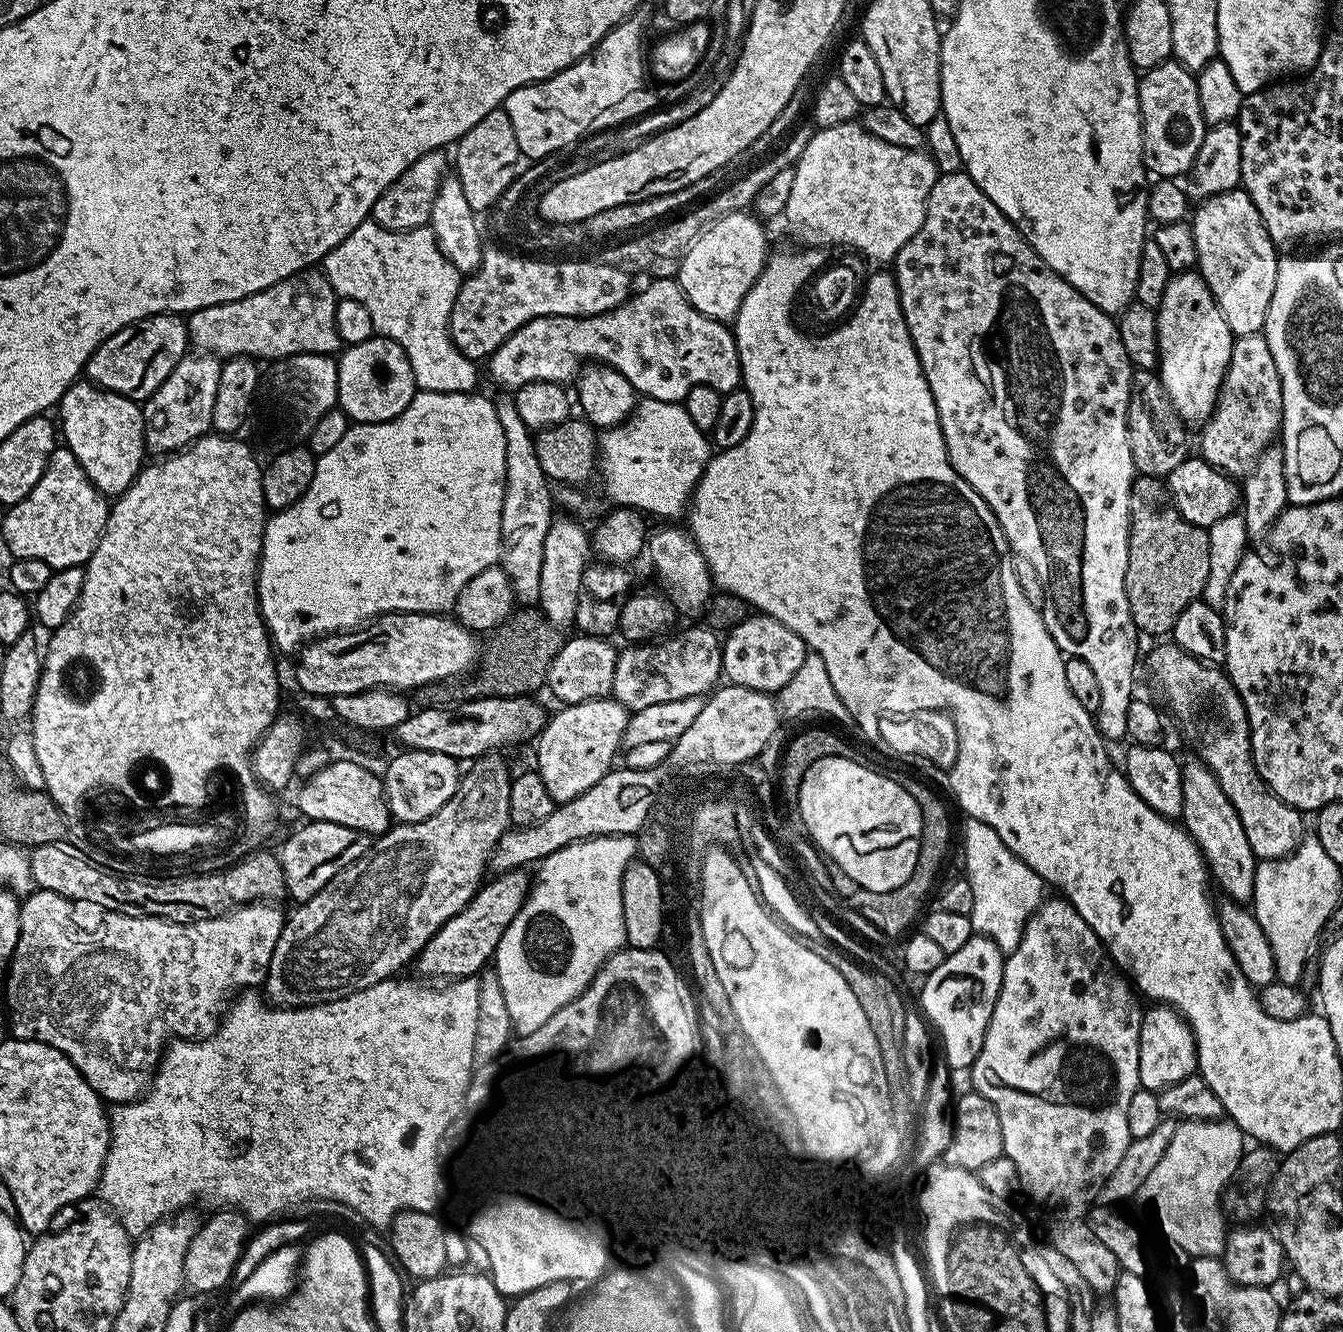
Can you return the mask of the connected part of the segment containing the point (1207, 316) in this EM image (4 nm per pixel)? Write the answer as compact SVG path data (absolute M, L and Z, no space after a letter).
M1199 271L1177 272L1162 294L1156 314L1156 355L1160 384L1172 408L1188 426L1203 426L1212 416L1230 362L1233 335Z

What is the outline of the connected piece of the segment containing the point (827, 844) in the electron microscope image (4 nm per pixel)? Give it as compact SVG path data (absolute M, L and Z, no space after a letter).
M829 754L814 762L801 779L798 799L798 820L812 843L836 863L852 879L853 884L862 886L868 892L889 892L914 872L918 862L922 814L918 802L904 789L899 779L891 780L856 760Z

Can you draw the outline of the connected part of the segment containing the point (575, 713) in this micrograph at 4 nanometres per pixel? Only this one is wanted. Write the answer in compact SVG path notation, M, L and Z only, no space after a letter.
M608 696L565 705L558 710L547 719L536 738L538 746L534 768L556 803L565 804L585 793L611 771L614 762L612 760L623 743L630 714L620 703Z

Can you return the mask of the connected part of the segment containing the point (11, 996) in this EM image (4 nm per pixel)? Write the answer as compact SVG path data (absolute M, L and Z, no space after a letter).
M43 890L33 891L23 897L20 905L20 933L16 949L8 965L6 973L8 981L4 984L4 1000L8 1003L8 1028L12 1031L9 1033L18 1040L37 1040L43 1044L54 1046L54 1050L58 1050L62 1054L66 1054L66 1058L70 1058L72 1065L84 1075L86 1082L90 1082L92 1089L101 1098L108 1102L113 1100L113 1105L116 1106L129 1104L132 1100L140 1099L151 1088L152 1077L156 1075L156 1069L160 1067L170 1038L213 1036L216 1029L220 1027L221 1019L226 1011L226 1002L231 1001L241 990L255 989L267 981L270 958L274 954L274 946L278 946L278 938L284 929L285 919L285 909L280 909L280 906L272 902L257 902L242 904L239 908L234 908L222 916L215 916L209 920L183 924L173 920L163 920L157 916L118 914L114 910L96 909L90 902L71 900L62 894Z

